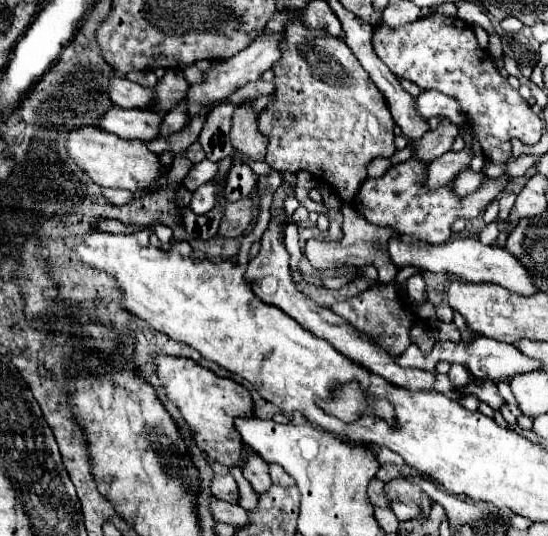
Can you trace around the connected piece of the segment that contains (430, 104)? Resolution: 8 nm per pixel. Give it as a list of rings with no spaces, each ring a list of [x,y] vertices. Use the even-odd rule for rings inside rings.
[[[422,91],[418,97],[416,97],[416,103],[414,103],[418,115],[422,119],[430,119],[430,117],[446,117],[450,119],[454,125],[458,127],[464,127],[464,115],[458,107],[458,103],[452,99],[452,97],[446,97],[442,95],[440,91]]]

